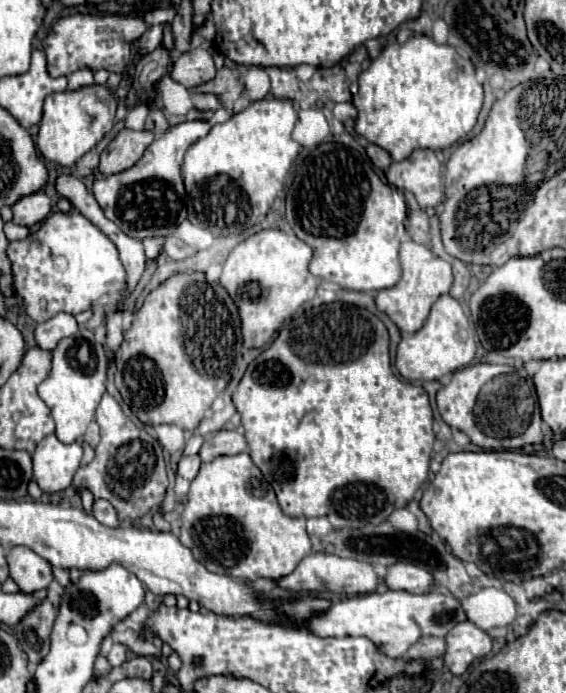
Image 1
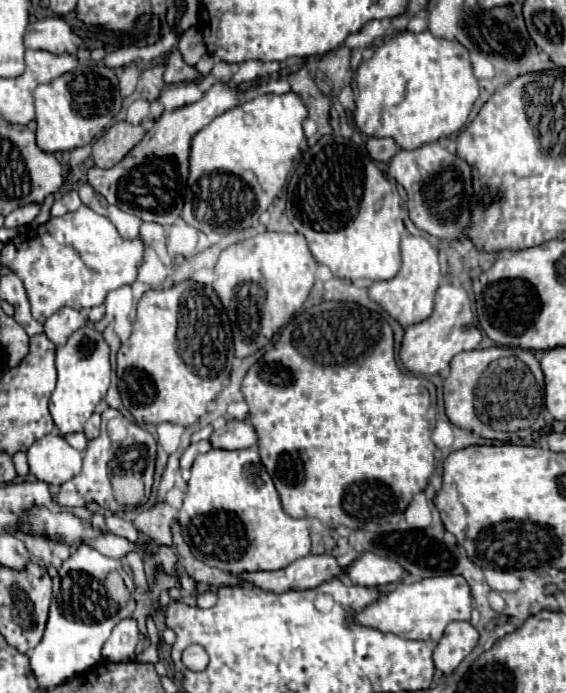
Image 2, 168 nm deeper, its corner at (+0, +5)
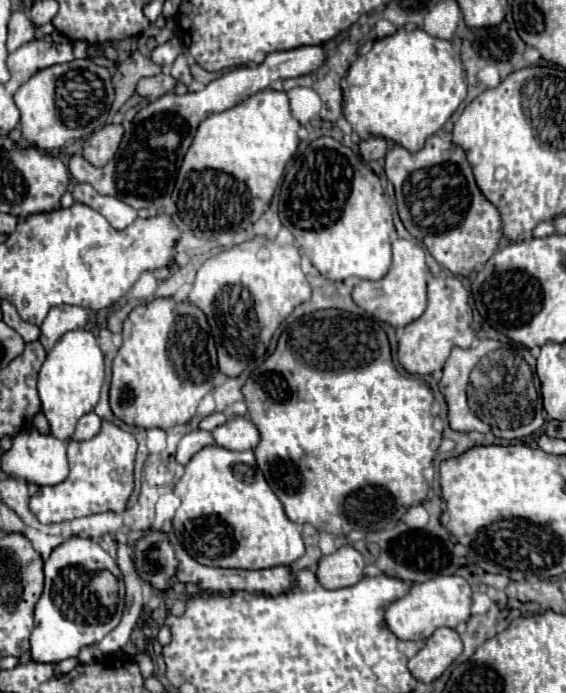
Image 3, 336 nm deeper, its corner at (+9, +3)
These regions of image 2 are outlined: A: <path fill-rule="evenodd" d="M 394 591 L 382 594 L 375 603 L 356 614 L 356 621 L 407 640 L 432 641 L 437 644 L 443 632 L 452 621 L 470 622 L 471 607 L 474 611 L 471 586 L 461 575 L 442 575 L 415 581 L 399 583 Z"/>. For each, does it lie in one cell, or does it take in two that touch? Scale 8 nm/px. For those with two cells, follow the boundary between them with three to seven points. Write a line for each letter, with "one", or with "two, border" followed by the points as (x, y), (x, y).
A: one

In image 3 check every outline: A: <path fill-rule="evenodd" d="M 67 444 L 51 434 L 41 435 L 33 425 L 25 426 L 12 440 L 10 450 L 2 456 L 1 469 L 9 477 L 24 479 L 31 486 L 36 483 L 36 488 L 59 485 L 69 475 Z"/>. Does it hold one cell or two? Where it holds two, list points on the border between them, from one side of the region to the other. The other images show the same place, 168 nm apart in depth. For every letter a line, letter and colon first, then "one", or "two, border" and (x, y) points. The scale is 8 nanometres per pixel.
A: one

